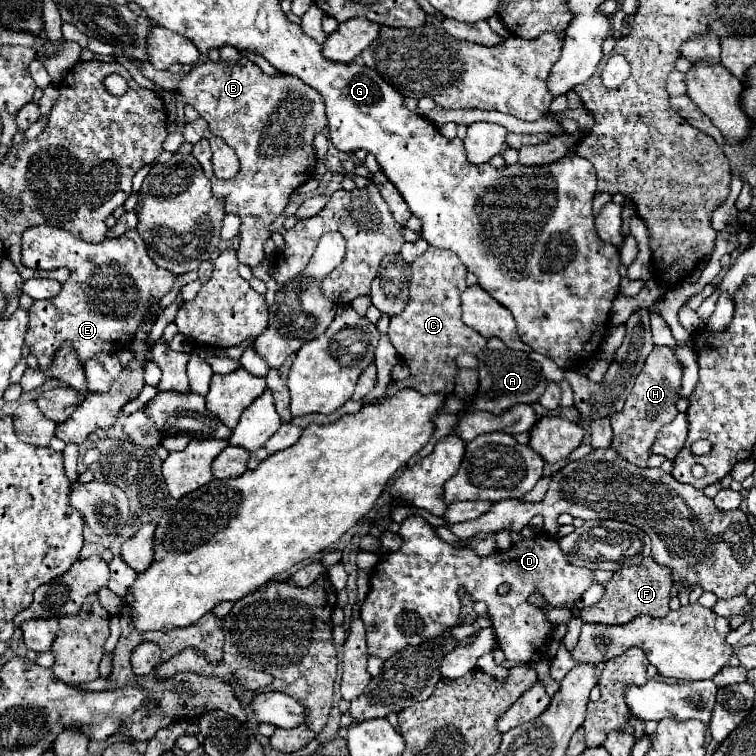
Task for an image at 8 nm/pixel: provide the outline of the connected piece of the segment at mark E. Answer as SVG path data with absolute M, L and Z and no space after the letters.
M30 227L22 235L22 255L26 255L30 241L60 243L60 251L66 251L64 265L70 269L68 281L62 283L62 289L54 299L34 301L28 309L30 327L26 333L26 345L38 359L42 371L52 367L62 345L74 347L82 367L88 359L100 353L110 355L126 349L132 343L136 329L144 323L150 309L148 303L152 299L160 301L178 281L178 275L160 269L150 259L146 243L138 231L126 231L122 237L104 239L102 243L86 243L68 231L56 231L54 237L46 239L46 227Z

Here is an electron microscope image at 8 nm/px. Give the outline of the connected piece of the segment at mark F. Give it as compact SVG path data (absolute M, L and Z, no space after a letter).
M646 557L640 565L622 567L620 571L616 571L612 581L606 583L606 591L602 599L596 605L584 607L580 611L580 617L586 623L600 623L600 625L624 625L638 615L664 617L670 611L668 601L670 601L671 591L670 571L666 571L666 567L658 569L658 563L652 557Z

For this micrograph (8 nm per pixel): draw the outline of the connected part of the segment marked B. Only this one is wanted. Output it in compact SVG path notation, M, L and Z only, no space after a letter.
M242 59L240 63L206 61L200 65L194 65L194 69L178 83L178 91L184 95L186 103L190 103L200 113L200 117L208 121L210 131L216 137L222 137L226 145L230 145L240 159L238 175L234 179L224 181L224 179L214 177L212 173L212 151L208 147L208 141L202 139L194 145L194 157L200 161L206 177L210 179L214 195L224 199L224 211L234 213L242 219L238 261L248 267L258 267L260 263L266 261L264 243L270 239L268 225L284 211L284 207L288 205L290 193L294 193L302 183L306 183L306 179L310 179L316 169L316 155L314 155L312 139L318 131L324 131L324 127L328 125L322 97L316 89L312 89L310 85L302 83L300 79L292 75L270 77L262 73L262 69L248 59Z

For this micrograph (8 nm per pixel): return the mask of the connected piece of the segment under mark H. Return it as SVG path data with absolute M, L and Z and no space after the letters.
M654 347L640 375L636 377L634 389L630 391L624 409L610 415L614 431L612 449L618 453L618 457L626 459L628 463L634 463L636 467L648 467L648 459L654 455L652 445L656 433L664 425L674 421L678 415L676 403L680 401L680 389L682 389L682 363L676 359L672 349Z

